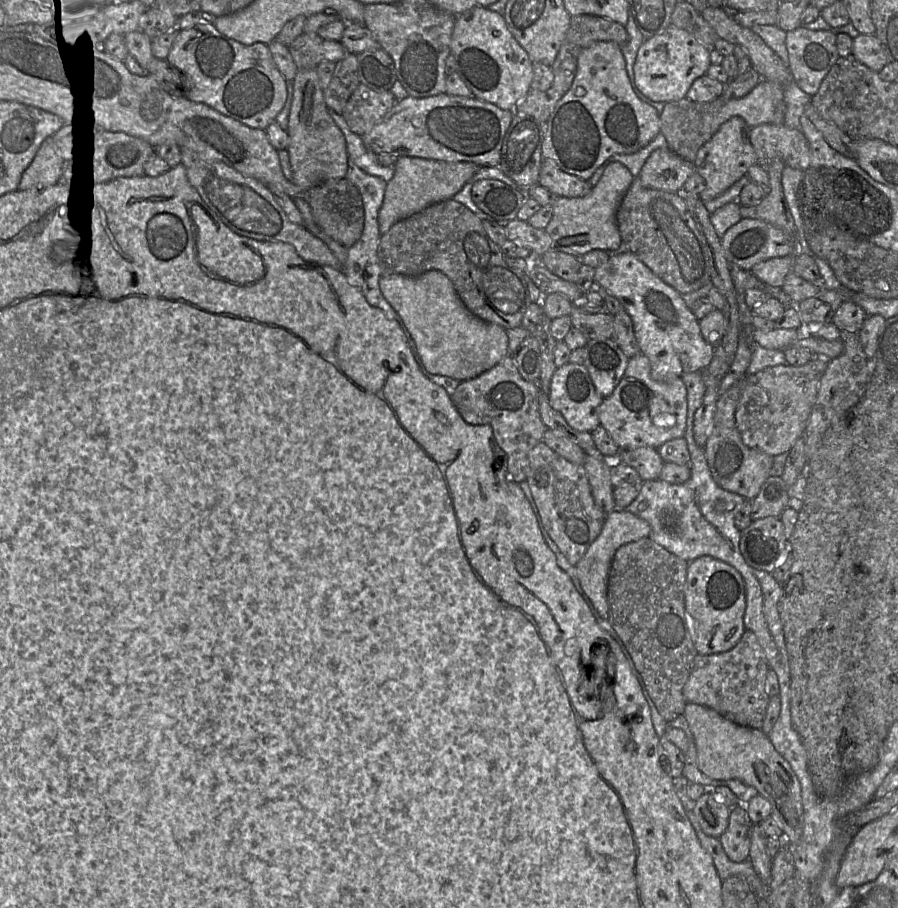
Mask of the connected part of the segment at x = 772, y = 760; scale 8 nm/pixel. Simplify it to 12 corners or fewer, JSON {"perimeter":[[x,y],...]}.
{"perimeter":[[687,703],[699,769],[770,802],[799,842],[800,782],[761,729]]}

